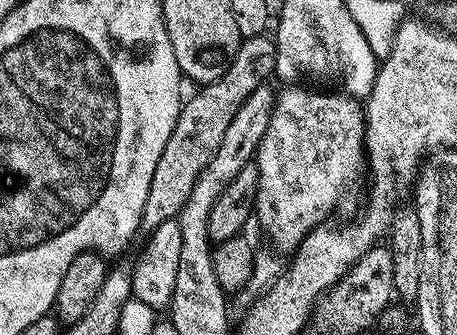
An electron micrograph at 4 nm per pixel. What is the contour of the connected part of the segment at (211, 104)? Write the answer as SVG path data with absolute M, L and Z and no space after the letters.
M266 34L243 39L238 44L226 73L217 82L204 84L197 95L182 104L179 119L175 124L175 128L179 131L178 139L186 141L186 136L190 136L190 143L193 145L219 146L242 103L263 81L268 80L268 76L274 74L276 51L276 42Z

